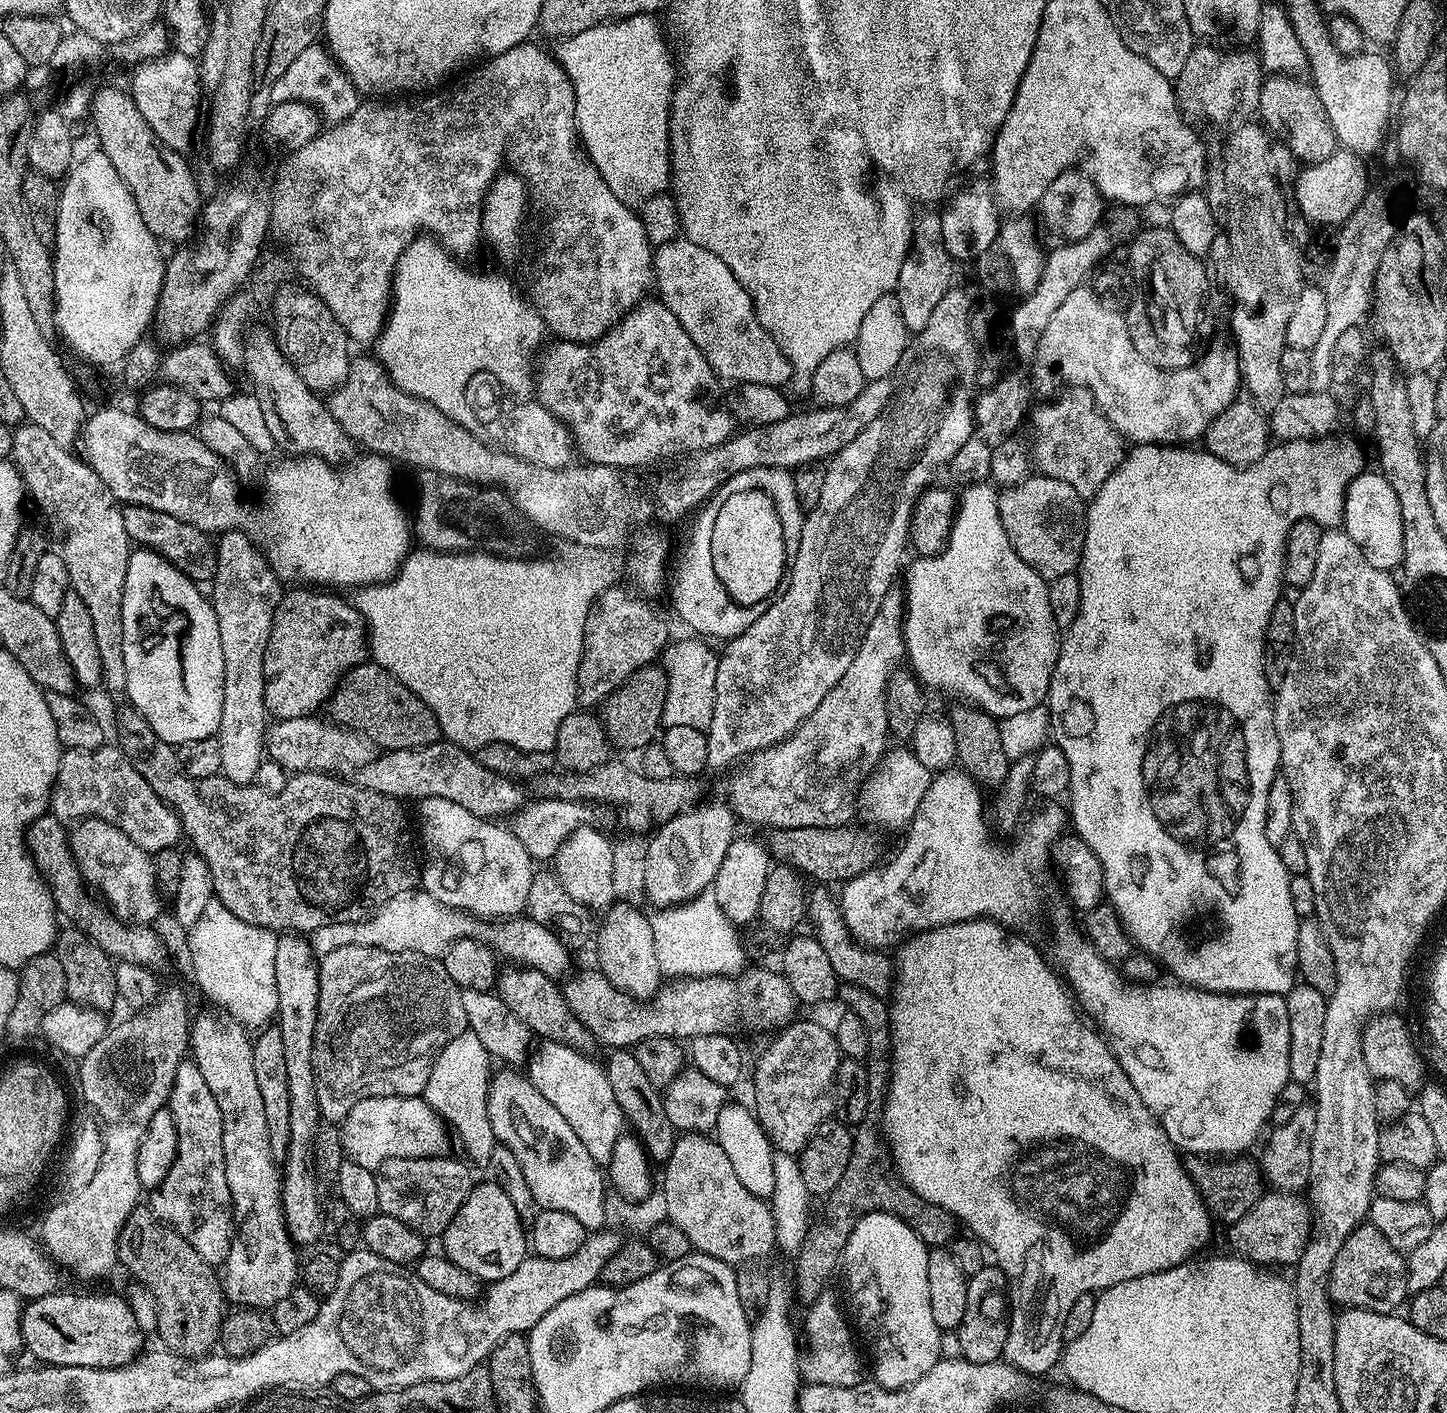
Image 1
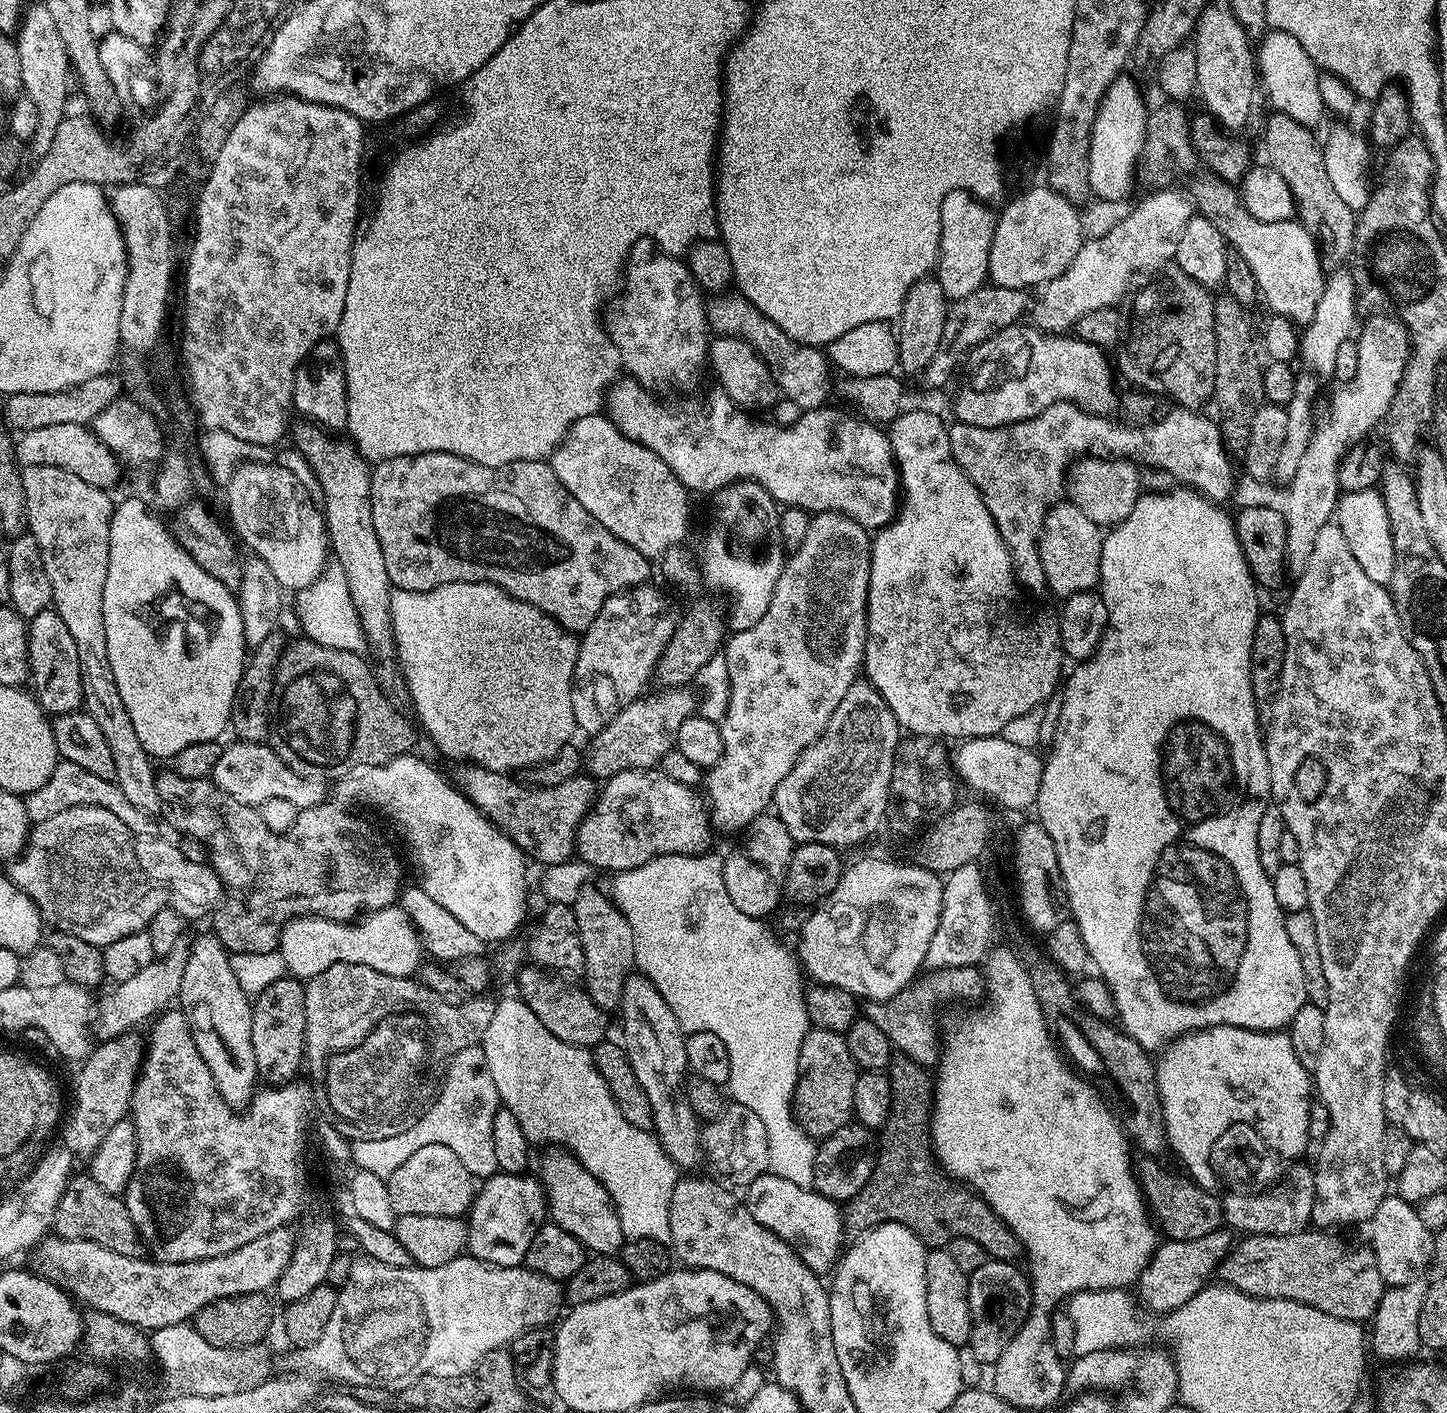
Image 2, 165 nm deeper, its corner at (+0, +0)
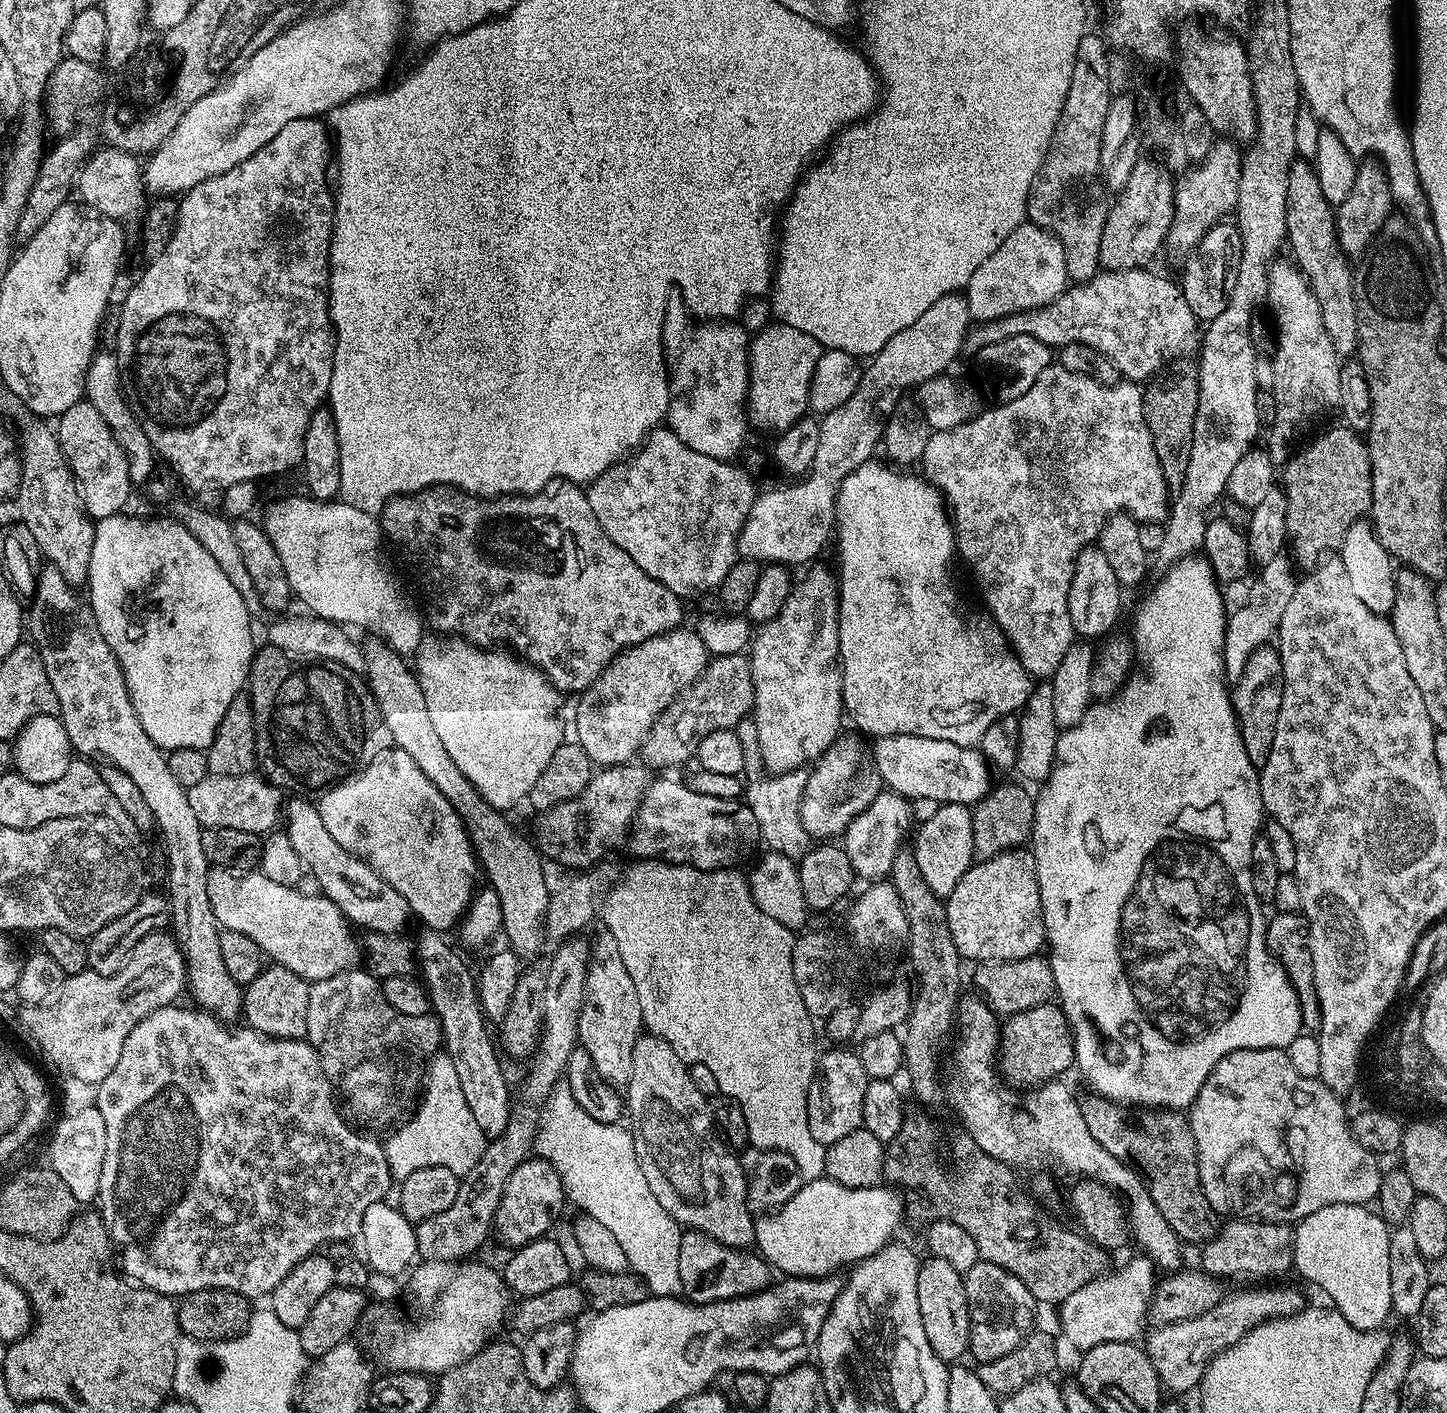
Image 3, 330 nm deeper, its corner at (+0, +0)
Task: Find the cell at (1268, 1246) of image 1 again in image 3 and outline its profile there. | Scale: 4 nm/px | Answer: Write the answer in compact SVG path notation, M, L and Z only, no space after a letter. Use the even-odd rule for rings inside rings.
M1139 1259L1130 1261L1117 1272L1109 1271L1097 1280L1086 1282L1082 1290L1074 1290L1070 1298L1058 1305L1060 1332L1074 1347L1087 1350L1102 1342L1132 1342L1137 1339L1140 1327L1145 1327L1148 1302L1158 1283L1158 1272L1152 1261Z

